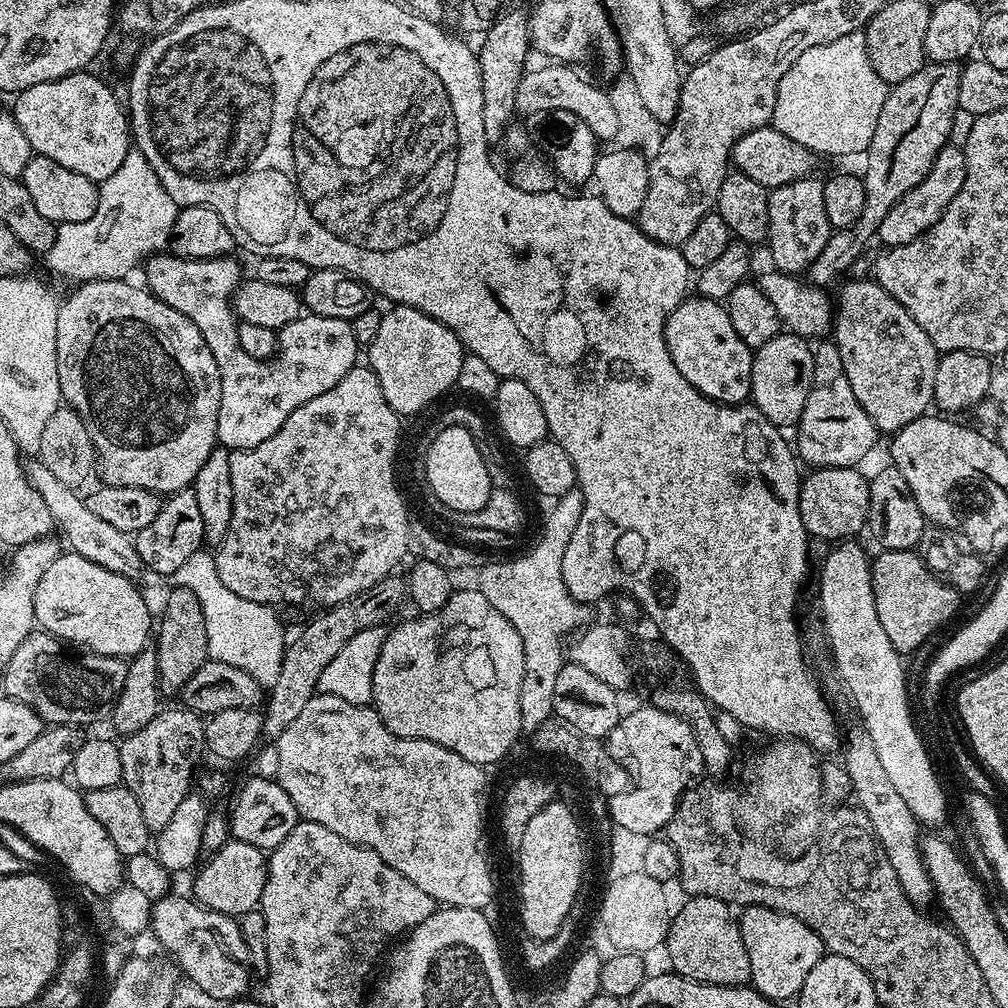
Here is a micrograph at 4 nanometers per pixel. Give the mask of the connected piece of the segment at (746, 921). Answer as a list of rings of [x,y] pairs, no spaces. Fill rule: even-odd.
[[[749,904],[739,913],[742,942],[746,942],[746,954],[750,954],[751,987],[768,1000],[783,1002],[799,997],[806,974],[814,970],[820,957],[825,955],[824,943],[808,924],[791,916],[787,910],[779,912],[761,904]]]

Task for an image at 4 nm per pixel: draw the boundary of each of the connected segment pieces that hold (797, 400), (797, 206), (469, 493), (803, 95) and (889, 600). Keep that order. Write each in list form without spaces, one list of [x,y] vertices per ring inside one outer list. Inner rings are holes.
[[[787,330],[770,338],[752,353],[751,403],[768,421],[781,430],[791,429],[806,410],[806,398],[810,398],[810,386],[814,382],[813,349],[809,341]]]
[[[818,178],[795,180],[768,194],[768,239],[766,249],[772,255],[771,267],[789,274],[807,273],[809,266],[822,254],[833,228],[826,218],[826,205],[822,202],[824,180]]]
[[[458,425],[442,430],[422,456],[424,476],[428,479],[427,491],[436,496],[444,508],[448,507],[449,513],[482,510],[493,489],[484,457],[485,453],[472,432]]]
[[[863,31],[848,34],[824,46],[810,47],[798,56],[798,61],[794,62],[778,82],[777,102],[774,104],[770,124],[788,138],[793,138],[794,142],[815,152],[817,157],[856,155],[859,157],[867,151],[874,136],[874,129],[878,124],[882,105],[888,96],[888,89],[889,85],[882,82],[882,78],[878,77],[870,65]]]
[[[880,550],[877,553],[872,560],[872,593],[874,606],[878,606],[878,622],[882,622],[882,630],[886,630],[886,638],[890,638],[894,650],[907,654],[922,647],[959,610],[961,597],[955,588],[935,576],[915,551]]]

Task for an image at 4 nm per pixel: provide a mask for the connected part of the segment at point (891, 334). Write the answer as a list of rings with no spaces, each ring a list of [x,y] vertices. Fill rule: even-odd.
[[[875,279],[852,280],[841,290],[840,304],[838,300],[834,308],[834,336],[835,332],[834,343],[838,354],[842,354],[842,370],[846,370],[846,378],[850,382],[850,390],[854,390],[854,398],[858,398],[862,410],[866,410],[866,414],[870,414],[877,433],[884,434],[884,432],[888,432],[887,434],[895,434],[899,428],[914,422],[919,416],[925,415],[933,407],[934,374],[938,374],[938,362],[940,361],[941,353],[936,351],[934,342],[930,342],[930,338],[926,335],[926,330],[922,330],[922,326],[918,326],[918,322],[914,322],[914,318],[910,318],[907,310],[884,287],[876,283]]]

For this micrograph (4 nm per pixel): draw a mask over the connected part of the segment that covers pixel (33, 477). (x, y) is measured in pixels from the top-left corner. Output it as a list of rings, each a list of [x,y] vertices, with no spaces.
[[[39,459],[29,460],[32,461],[27,461],[26,464],[28,480],[42,496],[42,502],[46,502],[50,509],[53,525],[64,535],[63,543],[82,558],[90,558],[90,562],[102,566],[107,572],[113,572],[115,576],[136,578],[142,572],[142,565],[135,539],[129,533],[117,530],[115,526],[110,526],[102,518],[96,517],[91,512],[87,499],[83,495],[79,496],[81,493],[77,489],[58,482],[58,478],[54,478],[54,474],[50,474],[50,470],[46,470],[46,466]]]

